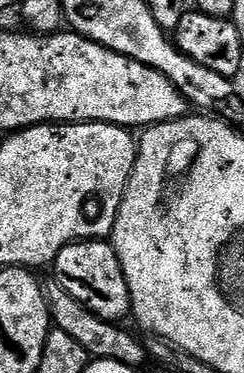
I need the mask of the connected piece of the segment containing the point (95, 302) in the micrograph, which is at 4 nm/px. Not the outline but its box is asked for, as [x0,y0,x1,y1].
[53,239,131,322]

